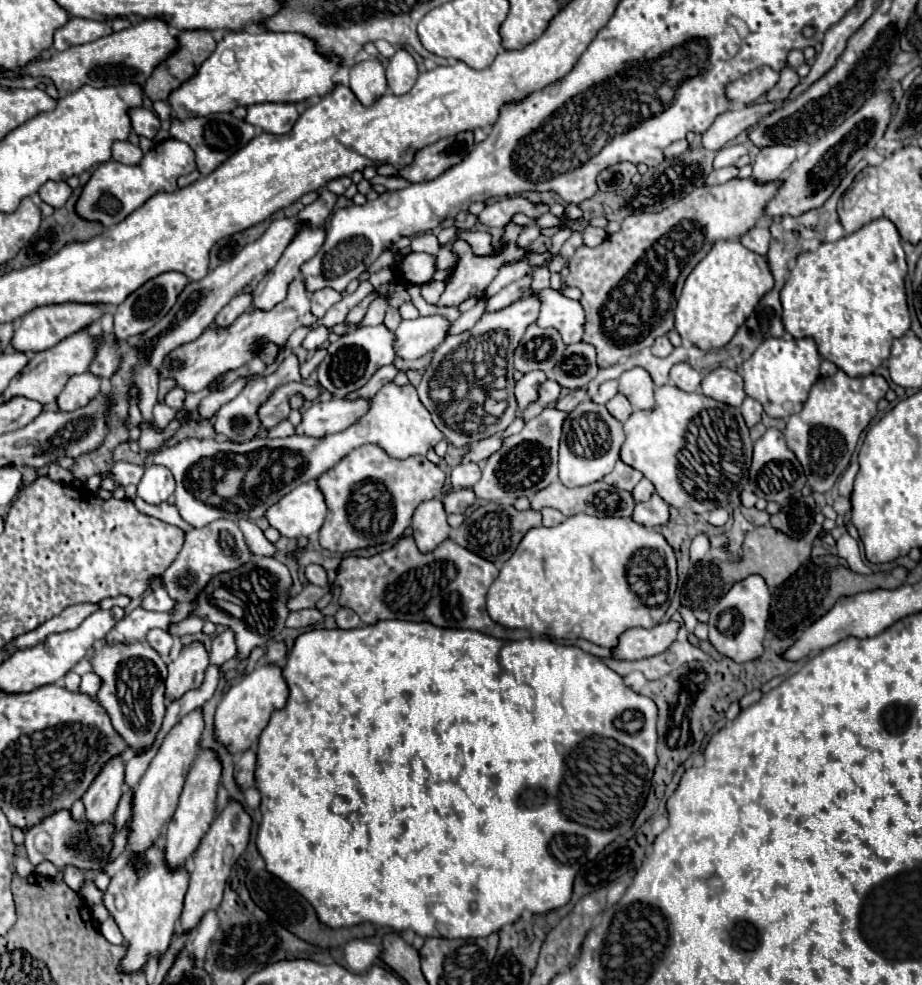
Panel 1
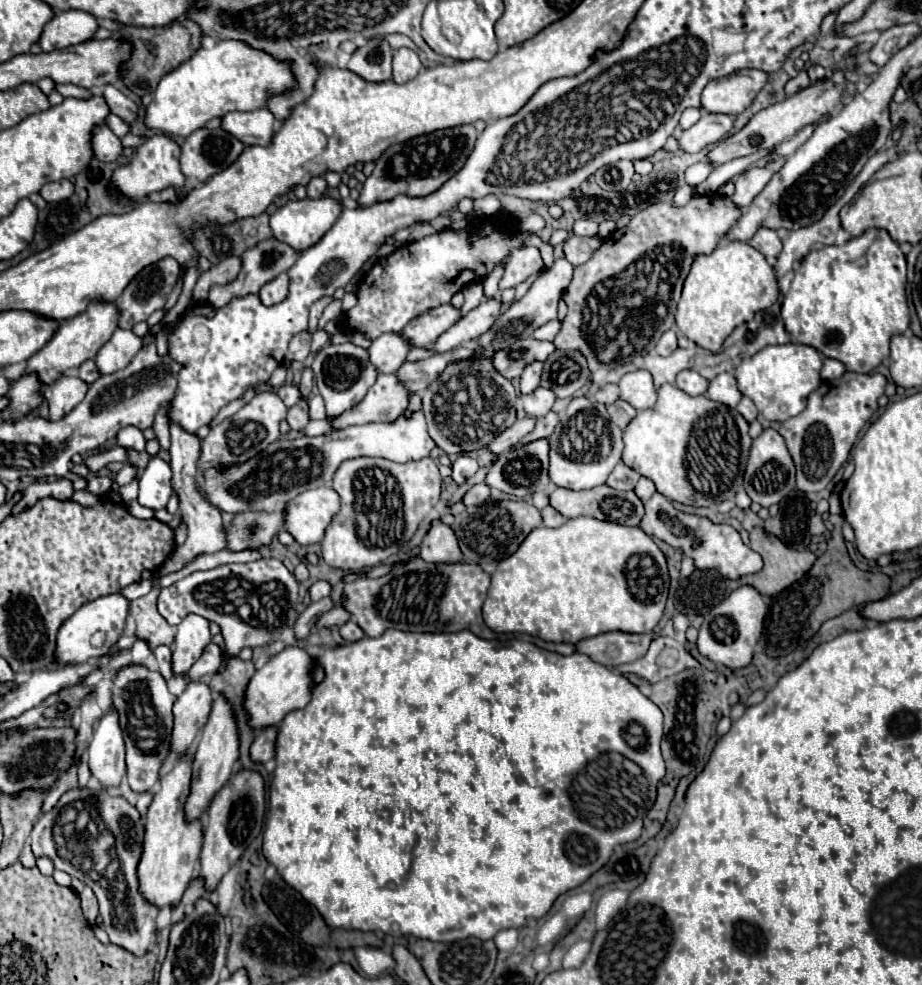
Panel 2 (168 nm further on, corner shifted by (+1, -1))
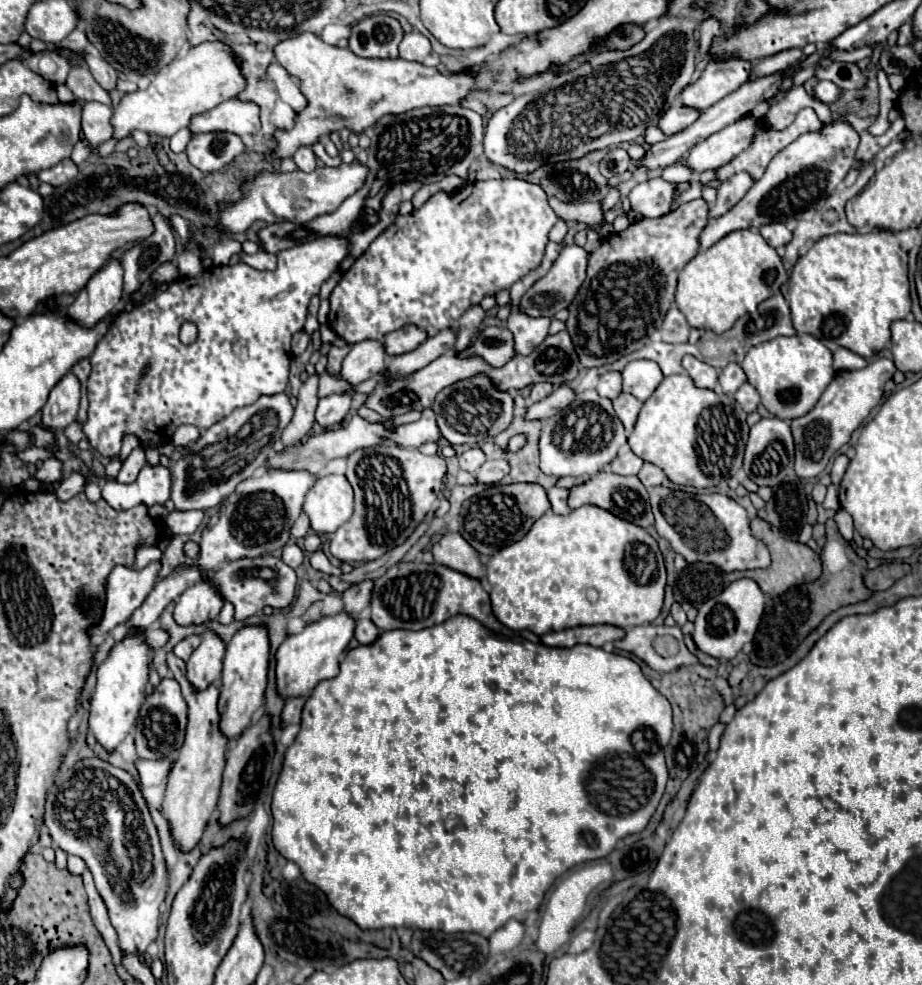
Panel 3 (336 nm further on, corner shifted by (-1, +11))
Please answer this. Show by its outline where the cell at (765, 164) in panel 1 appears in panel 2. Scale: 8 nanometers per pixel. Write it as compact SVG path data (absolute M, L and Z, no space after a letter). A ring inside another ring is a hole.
M755 166L755 168L749 168L743 174L739 174L735 180L733 202L741 208L747 208L753 202L753 198L767 186L767 182L773 174L775 174L775 170L771 166Z

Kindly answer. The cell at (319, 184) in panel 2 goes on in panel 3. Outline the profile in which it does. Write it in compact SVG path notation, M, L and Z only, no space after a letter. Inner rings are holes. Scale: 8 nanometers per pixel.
M301 146L301 148L293 154L293 162L295 162L301 170L305 170L305 172L311 172L311 170L317 168L317 158L315 158L313 150L307 148L307 146Z

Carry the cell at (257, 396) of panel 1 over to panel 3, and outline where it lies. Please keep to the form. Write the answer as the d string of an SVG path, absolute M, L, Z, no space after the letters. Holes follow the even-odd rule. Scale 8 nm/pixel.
M275 394L275 396L261 396L255 404L237 408L231 416L219 420L211 428L207 428L201 438L191 446L191 452L183 458L177 460L175 466L171 466L171 502L175 510L187 512L187 510L209 510L217 504L221 504L229 494L235 492L235 486L247 478L251 478L259 468L263 468L269 460L269 444L271 440L277 440L277 434L285 430L285 426L291 422L293 416L293 406L285 394Z

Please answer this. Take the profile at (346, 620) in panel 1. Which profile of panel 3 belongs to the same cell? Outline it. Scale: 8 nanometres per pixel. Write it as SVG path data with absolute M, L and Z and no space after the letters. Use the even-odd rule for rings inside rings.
M359 618L357 620L357 628L355 628L355 638L361 642L361 644L371 644L375 642L375 638L379 638L379 628L371 622L371 620L365 620L365 618Z

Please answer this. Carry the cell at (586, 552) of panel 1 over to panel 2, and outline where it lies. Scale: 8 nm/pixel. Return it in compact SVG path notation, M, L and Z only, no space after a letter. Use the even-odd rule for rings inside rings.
M577 516L559 528L539 526L531 530L519 550L499 562L491 576L483 618L495 632L527 632L543 640L571 644L613 630L645 634L661 620L667 590L669 570L665 554L639 526L621 526L591 516Z

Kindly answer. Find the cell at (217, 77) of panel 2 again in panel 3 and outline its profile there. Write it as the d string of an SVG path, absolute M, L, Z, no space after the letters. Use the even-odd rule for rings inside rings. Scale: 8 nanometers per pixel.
M203 42L201 46L189 48L183 52L183 56L175 58L167 72L159 72L155 80L145 90L137 90L131 94L125 94L117 106L113 106L111 126L113 126L113 138L123 140L131 136L133 130L143 130L147 134L159 136L159 138L171 138L177 130L185 128L189 120L205 110L215 108L219 102L225 102L229 98L235 98L245 88L245 80L239 74L239 66L231 60L231 50L221 42Z

